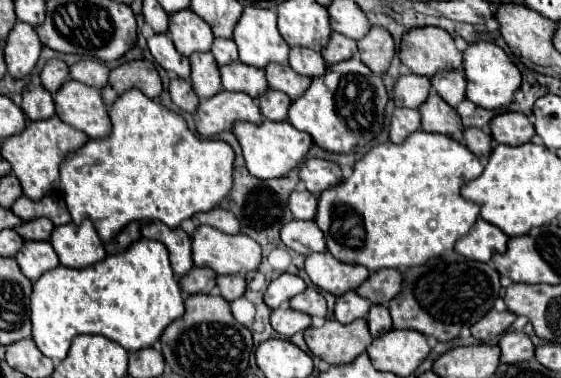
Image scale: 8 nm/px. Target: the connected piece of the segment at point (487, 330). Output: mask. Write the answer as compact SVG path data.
M492 309L492 311L488 311L488 315L484 315L484 319L474 323L470 331L478 341L492 341L498 335L506 333L510 329L510 325L514 323L514 319L516 319L516 315L510 311Z

